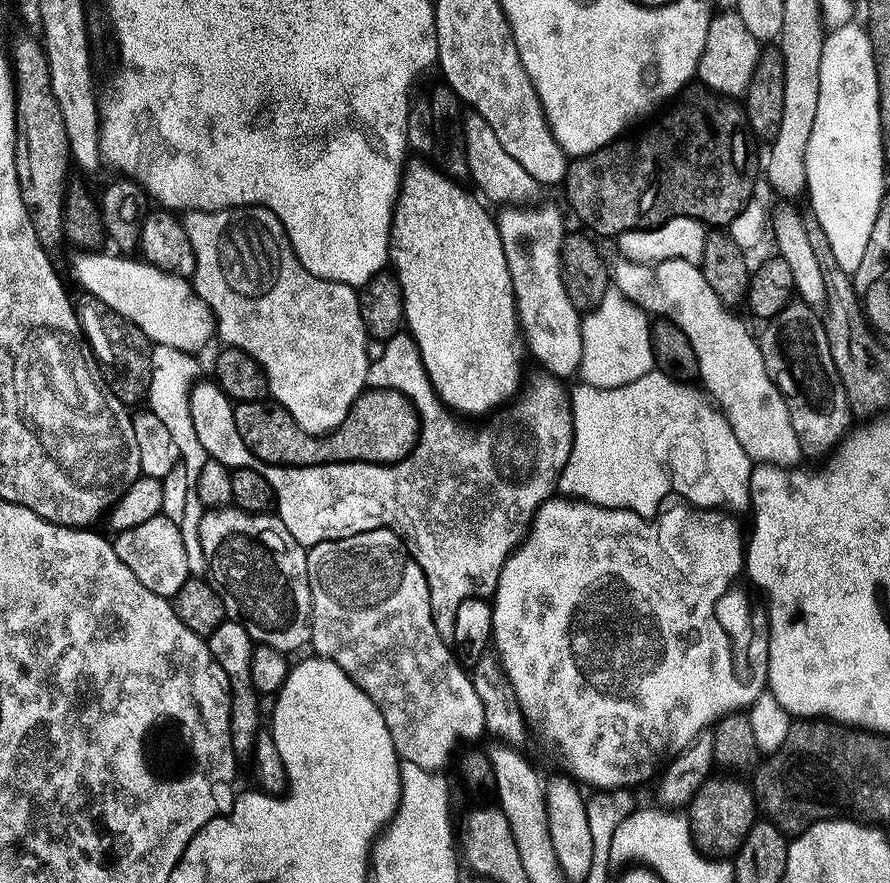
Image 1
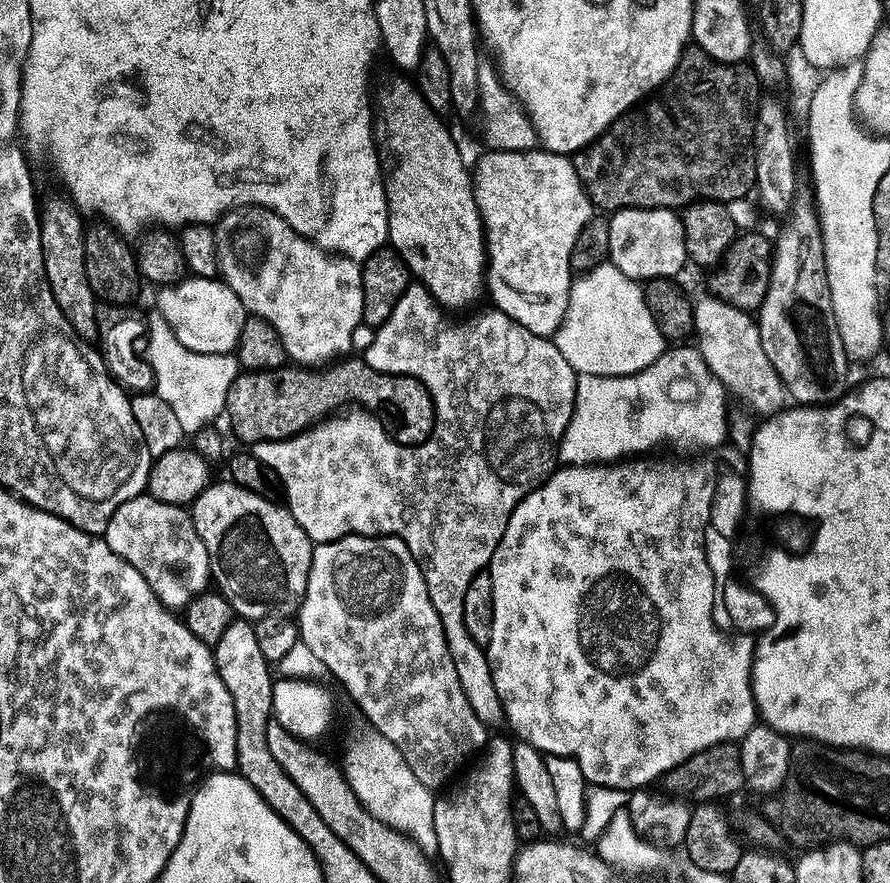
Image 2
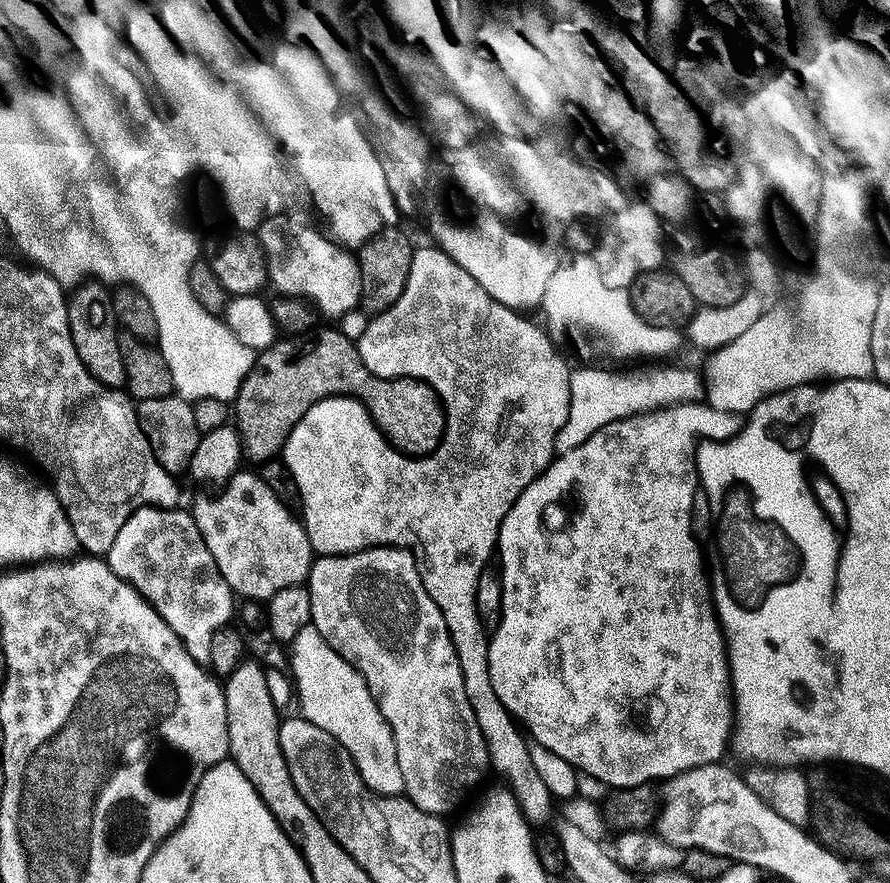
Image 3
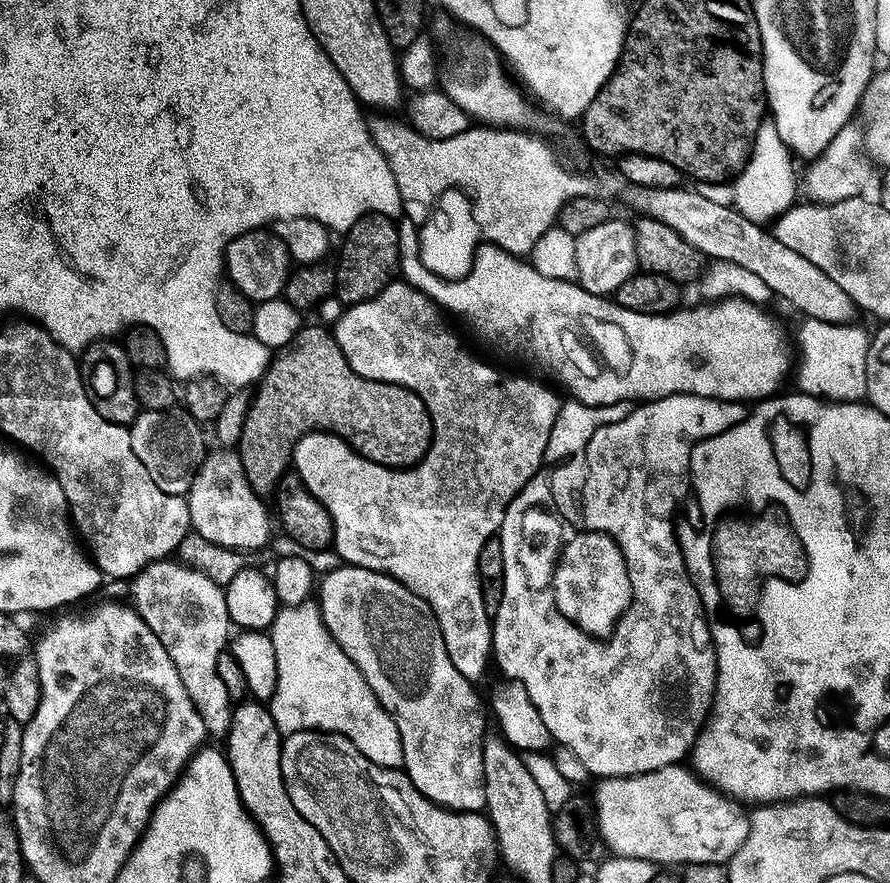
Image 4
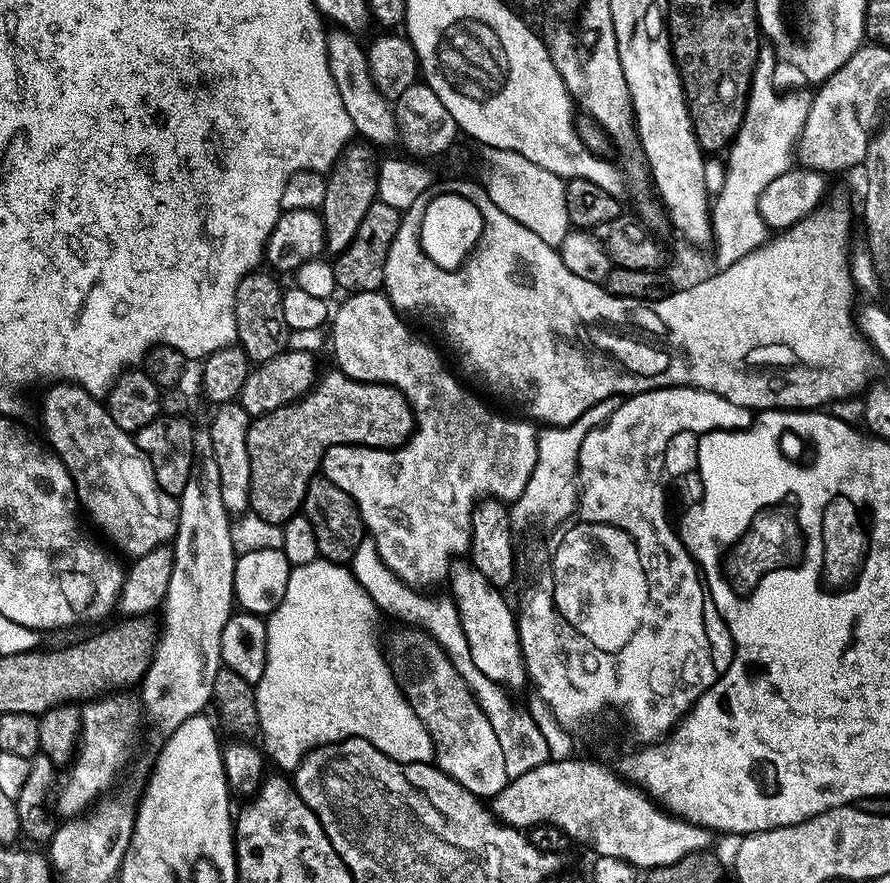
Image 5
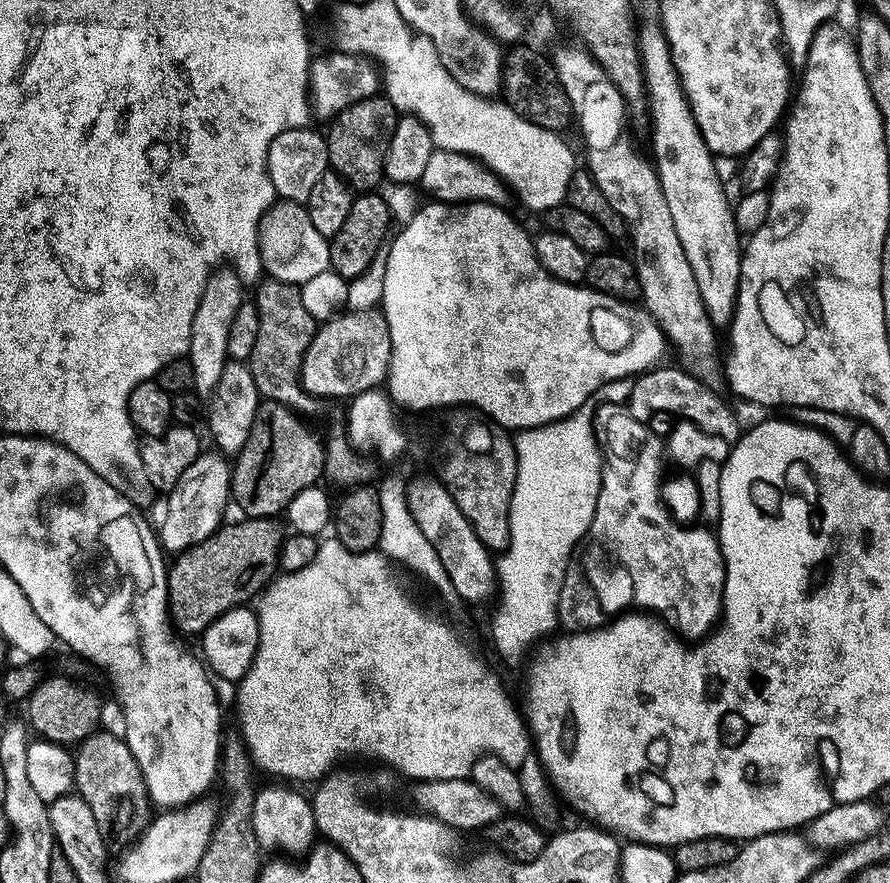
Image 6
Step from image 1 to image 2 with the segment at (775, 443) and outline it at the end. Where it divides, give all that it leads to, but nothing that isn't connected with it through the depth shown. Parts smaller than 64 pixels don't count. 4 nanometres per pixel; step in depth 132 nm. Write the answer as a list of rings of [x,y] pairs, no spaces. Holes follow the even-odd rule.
[[[711,294],[705,296],[705,300],[697,299],[694,304],[694,336],[700,339],[700,353],[713,376],[724,383],[725,389],[732,391],[733,388],[738,395],[752,400],[753,406],[763,414],[779,413],[785,407],[786,393],[774,366],[770,366],[766,358],[766,350],[762,350],[759,323],[742,309],[717,300]]]

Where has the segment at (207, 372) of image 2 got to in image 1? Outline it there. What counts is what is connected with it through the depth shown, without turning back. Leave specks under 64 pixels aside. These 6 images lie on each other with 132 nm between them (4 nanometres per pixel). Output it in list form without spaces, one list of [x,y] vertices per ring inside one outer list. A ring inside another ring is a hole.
[[[155,345],[152,350],[152,377],[146,393],[147,407],[154,414],[158,414],[158,419],[174,437],[180,463],[186,466],[186,486],[190,490],[195,490],[198,486],[198,470],[202,470],[202,466],[210,459],[207,450],[198,440],[198,435],[194,434],[194,422],[191,421],[189,393],[200,376],[200,364],[196,359],[195,355],[180,352],[176,348]]]

